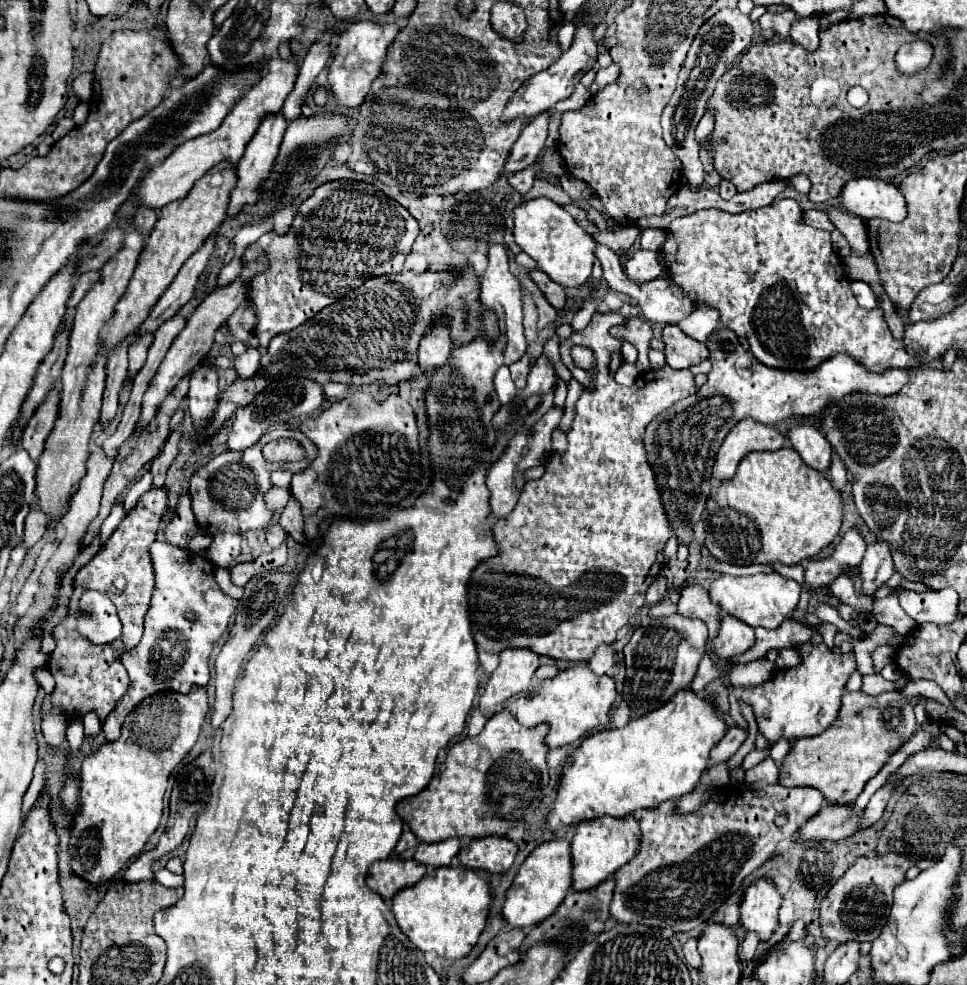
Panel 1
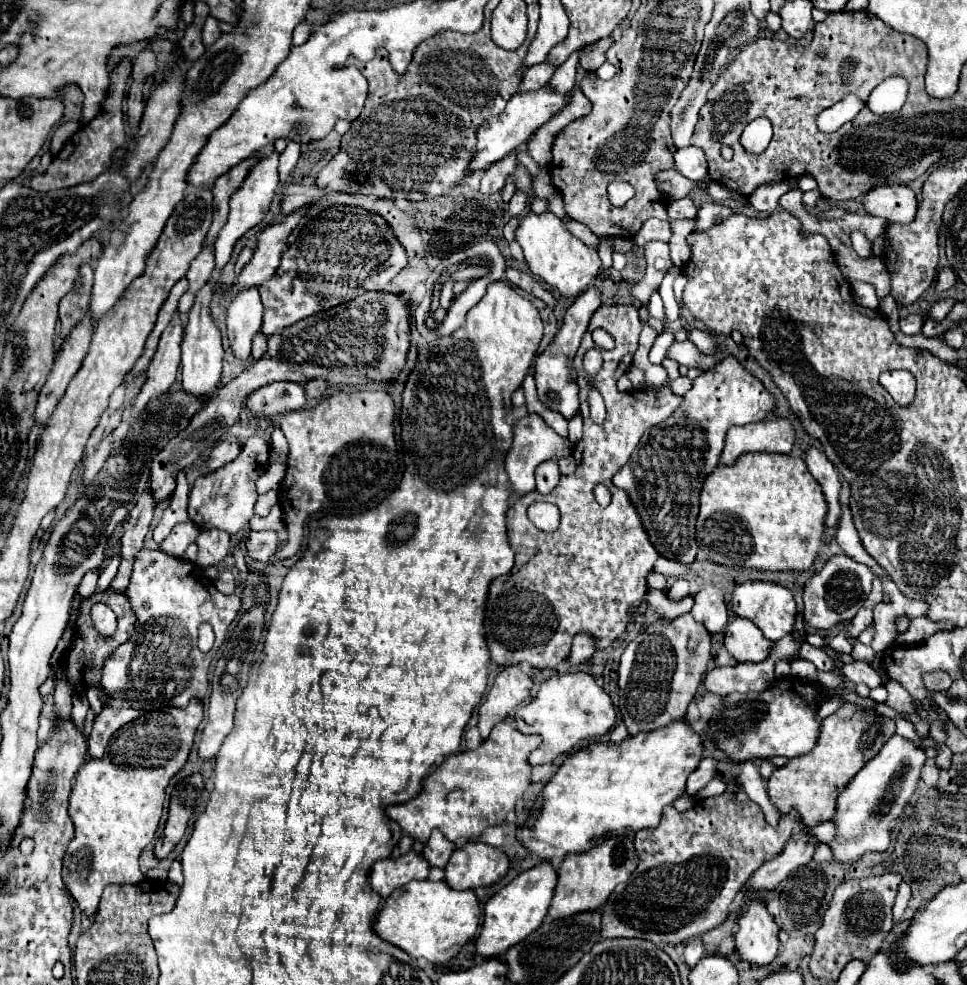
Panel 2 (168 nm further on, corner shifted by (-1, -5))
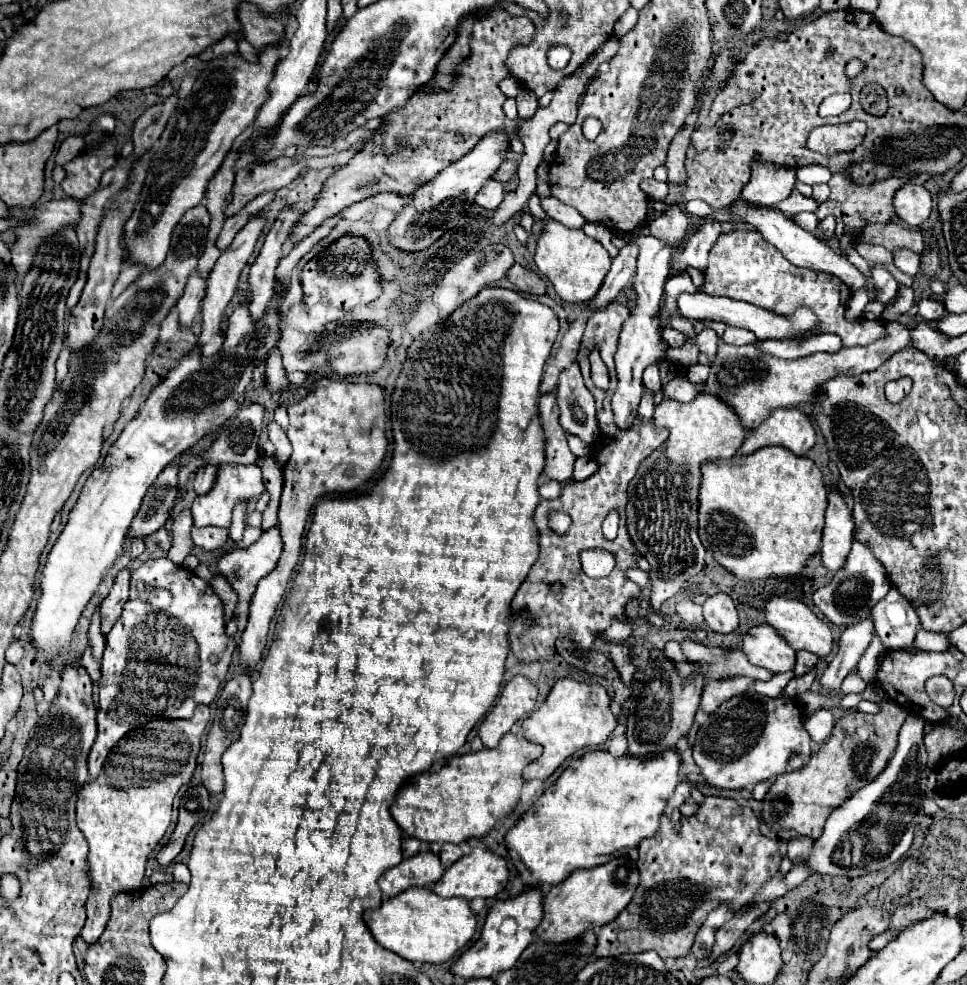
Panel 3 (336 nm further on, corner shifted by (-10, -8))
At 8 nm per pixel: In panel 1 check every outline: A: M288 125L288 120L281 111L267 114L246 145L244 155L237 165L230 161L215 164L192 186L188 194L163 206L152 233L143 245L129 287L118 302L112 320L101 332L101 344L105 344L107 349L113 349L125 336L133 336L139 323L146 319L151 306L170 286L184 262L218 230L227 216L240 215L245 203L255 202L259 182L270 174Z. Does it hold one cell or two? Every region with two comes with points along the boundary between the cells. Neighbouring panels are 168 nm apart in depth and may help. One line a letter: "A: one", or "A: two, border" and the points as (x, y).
A: two, border (236, 165), (237, 181), (230, 192), (227, 206), (227, 213), (229, 215)

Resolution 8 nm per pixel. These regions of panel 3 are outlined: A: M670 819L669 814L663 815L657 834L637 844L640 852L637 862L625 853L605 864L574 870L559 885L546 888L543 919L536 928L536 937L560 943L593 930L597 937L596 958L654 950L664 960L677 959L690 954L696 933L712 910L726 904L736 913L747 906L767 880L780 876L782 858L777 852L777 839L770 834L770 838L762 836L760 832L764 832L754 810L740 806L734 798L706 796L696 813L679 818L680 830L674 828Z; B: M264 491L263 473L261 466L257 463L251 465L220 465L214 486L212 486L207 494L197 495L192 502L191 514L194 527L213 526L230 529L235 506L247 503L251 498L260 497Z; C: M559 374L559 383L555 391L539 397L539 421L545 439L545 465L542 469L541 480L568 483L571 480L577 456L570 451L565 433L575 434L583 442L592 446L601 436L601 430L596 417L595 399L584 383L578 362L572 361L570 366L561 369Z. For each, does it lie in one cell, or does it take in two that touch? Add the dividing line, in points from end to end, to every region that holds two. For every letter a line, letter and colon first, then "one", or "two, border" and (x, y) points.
A: two, border (637, 862), (639, 880), (631, 899), (610, 921), (593, 930)
B: one
C: two, border (555, 391), (558, 420), (565, 432)

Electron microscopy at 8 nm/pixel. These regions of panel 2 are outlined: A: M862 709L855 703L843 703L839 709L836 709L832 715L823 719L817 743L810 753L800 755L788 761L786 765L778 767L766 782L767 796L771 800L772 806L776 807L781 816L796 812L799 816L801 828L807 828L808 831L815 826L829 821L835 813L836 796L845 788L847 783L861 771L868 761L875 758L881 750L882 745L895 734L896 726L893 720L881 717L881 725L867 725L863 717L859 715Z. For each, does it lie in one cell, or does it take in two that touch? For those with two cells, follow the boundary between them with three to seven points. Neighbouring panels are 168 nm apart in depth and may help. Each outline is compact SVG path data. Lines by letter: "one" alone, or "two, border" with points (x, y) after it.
A: one

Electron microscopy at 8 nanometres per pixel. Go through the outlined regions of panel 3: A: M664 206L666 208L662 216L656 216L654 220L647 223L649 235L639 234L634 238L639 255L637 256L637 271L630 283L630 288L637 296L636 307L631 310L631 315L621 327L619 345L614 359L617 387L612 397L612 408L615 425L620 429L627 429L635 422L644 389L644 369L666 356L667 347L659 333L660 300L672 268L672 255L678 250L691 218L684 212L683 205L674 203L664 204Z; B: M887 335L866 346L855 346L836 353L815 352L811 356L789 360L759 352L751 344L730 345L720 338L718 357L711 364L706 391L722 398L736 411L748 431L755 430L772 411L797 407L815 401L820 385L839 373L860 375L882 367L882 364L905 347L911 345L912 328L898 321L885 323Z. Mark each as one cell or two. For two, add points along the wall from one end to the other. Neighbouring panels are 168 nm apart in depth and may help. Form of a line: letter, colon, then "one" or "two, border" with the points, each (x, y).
A: two, border (649, 235), (660, 239), (676, 250)
B: one

